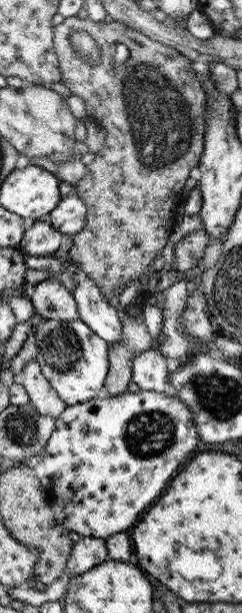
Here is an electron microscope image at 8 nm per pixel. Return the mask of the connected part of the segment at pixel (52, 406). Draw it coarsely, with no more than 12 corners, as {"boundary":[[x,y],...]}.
{"boundary":[[28,360],[18,381],[35,411],[56,419],[67,405],[37,363]]}

